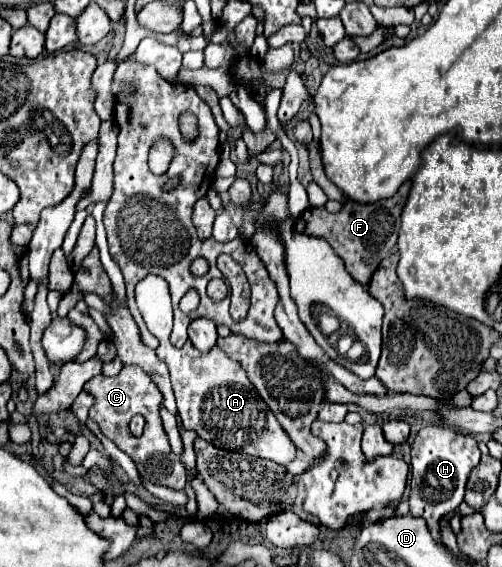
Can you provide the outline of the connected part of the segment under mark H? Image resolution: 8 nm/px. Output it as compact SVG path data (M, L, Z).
M423 427L413 445L411 445L411 513L417 517L423 517L427 521L427 527L433 535L433 539L437 543L441 543L441 535L439 535L439 521L445 513L455 511L461 501L463 501L463 493L465 493L465 483L467 477L471 473L473 467L477 467L481 461L481 451L477 447L477 441L471 435L461 435L453 429L445 429L445 427Z

